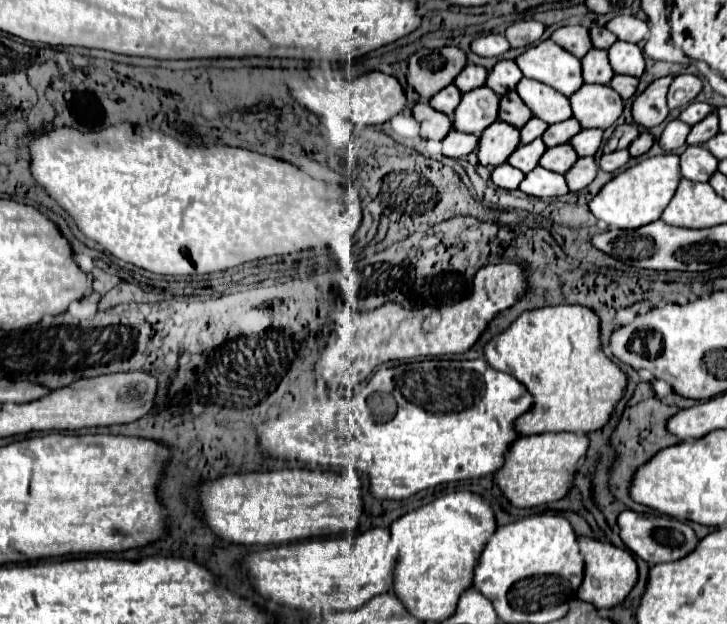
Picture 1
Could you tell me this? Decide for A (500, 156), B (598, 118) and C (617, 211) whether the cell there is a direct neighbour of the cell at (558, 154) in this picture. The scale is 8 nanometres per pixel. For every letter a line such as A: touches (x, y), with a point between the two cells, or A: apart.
A: apart
B: apart
C: apart

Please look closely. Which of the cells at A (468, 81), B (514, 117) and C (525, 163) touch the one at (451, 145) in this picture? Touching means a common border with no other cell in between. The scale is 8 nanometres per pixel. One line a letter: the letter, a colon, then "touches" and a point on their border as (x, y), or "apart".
A: apart
B: apart
C: apart

